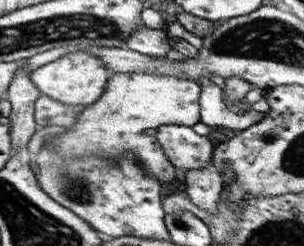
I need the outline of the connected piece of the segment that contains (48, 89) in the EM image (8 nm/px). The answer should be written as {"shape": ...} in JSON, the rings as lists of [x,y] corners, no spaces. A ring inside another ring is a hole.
{"shape":[[[79,50],[47,62],[32,70],[28,75],[40,95],[48,96],[51,100],[72,108],[75,105],[86,107],[96,102],[99,95],[103,93],[106,80],[110,74],[109,70],[104,68],[96,56]]]}

